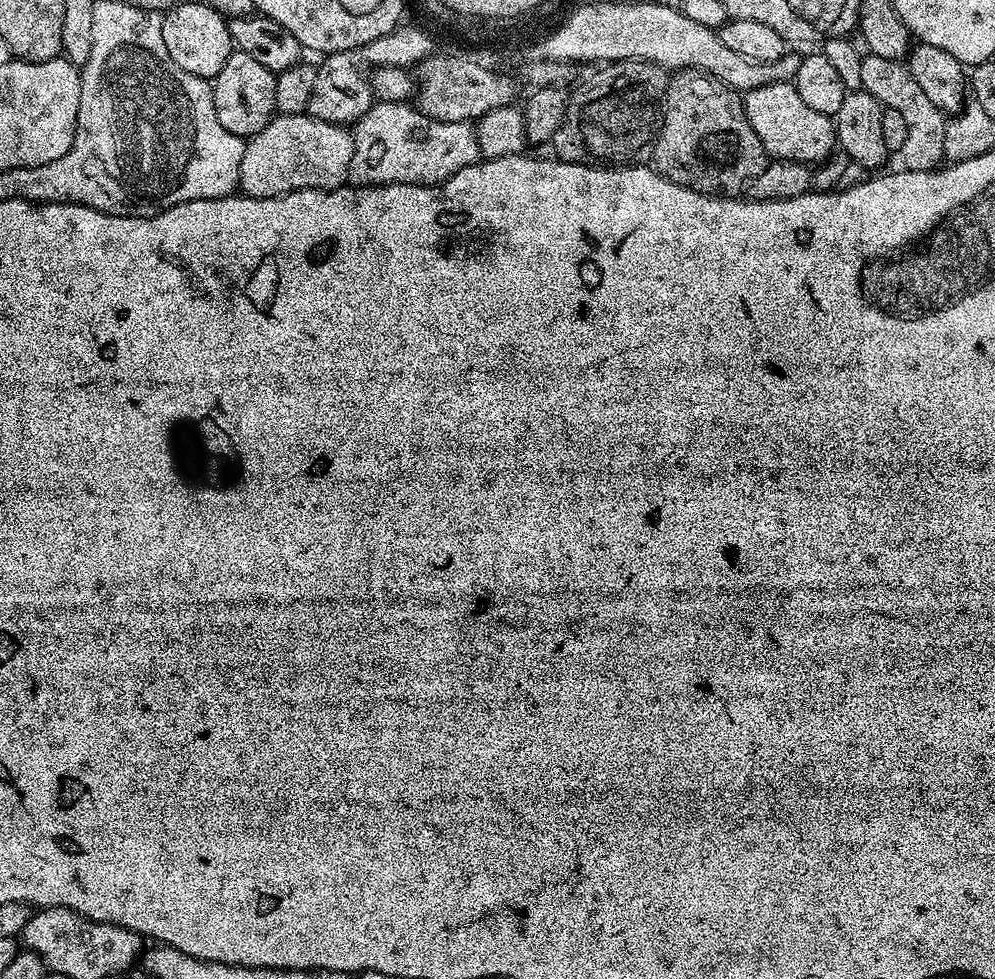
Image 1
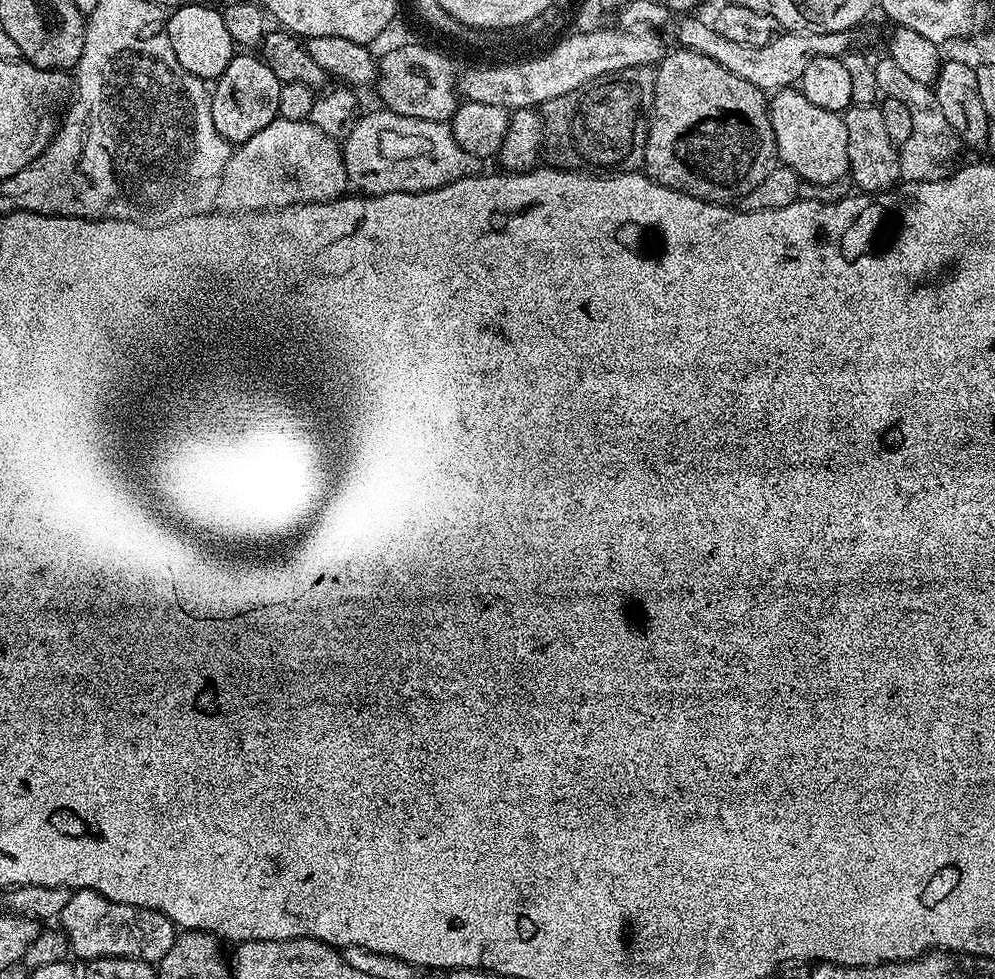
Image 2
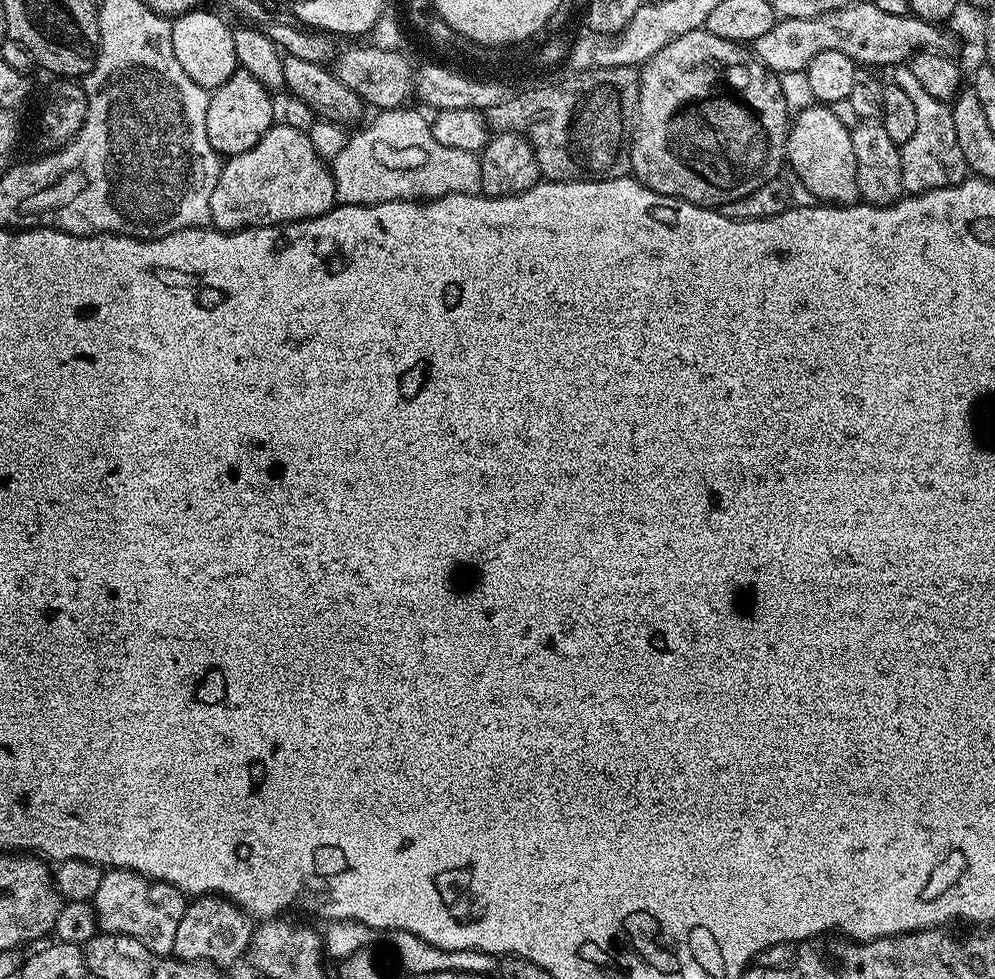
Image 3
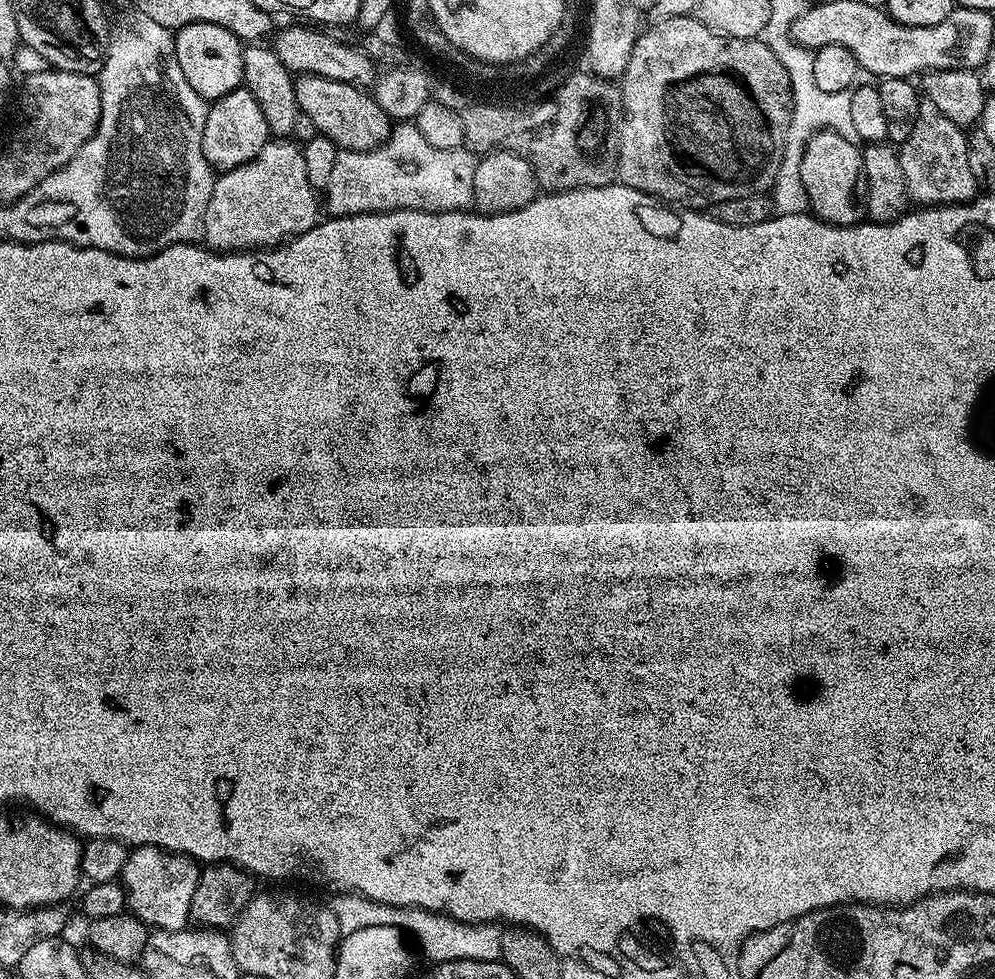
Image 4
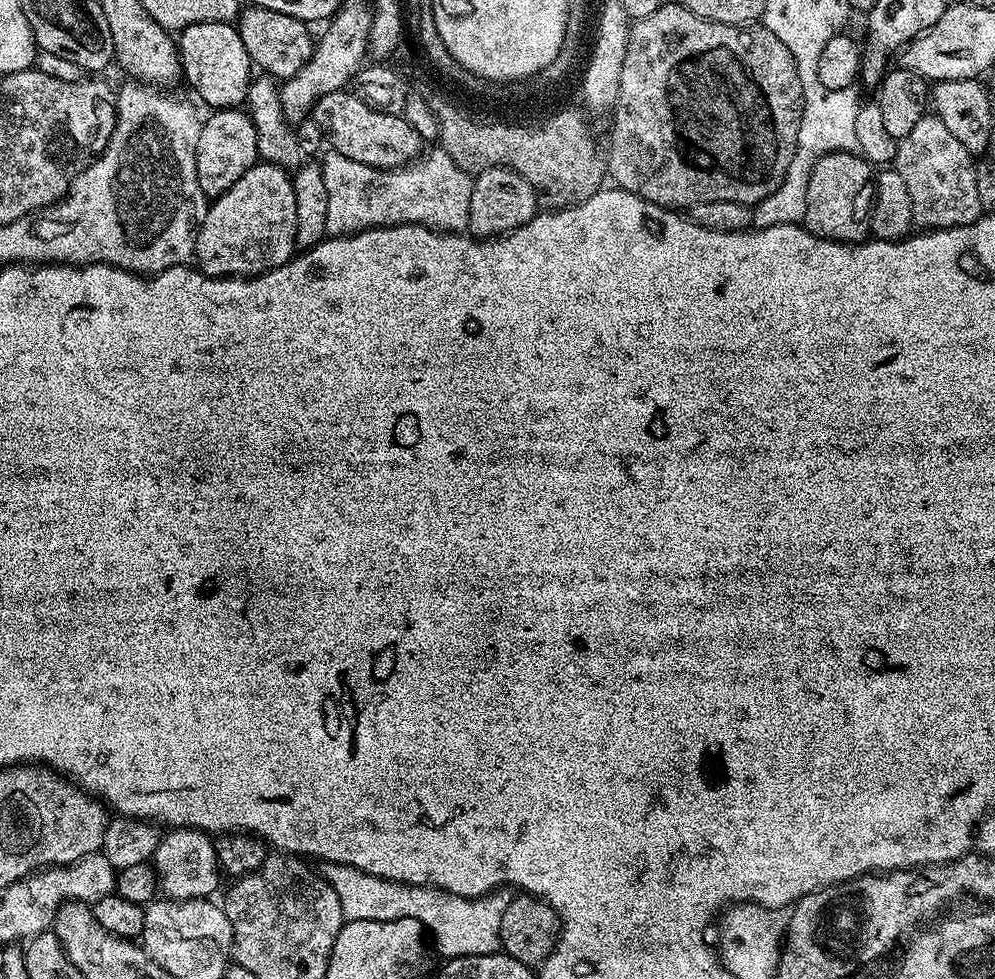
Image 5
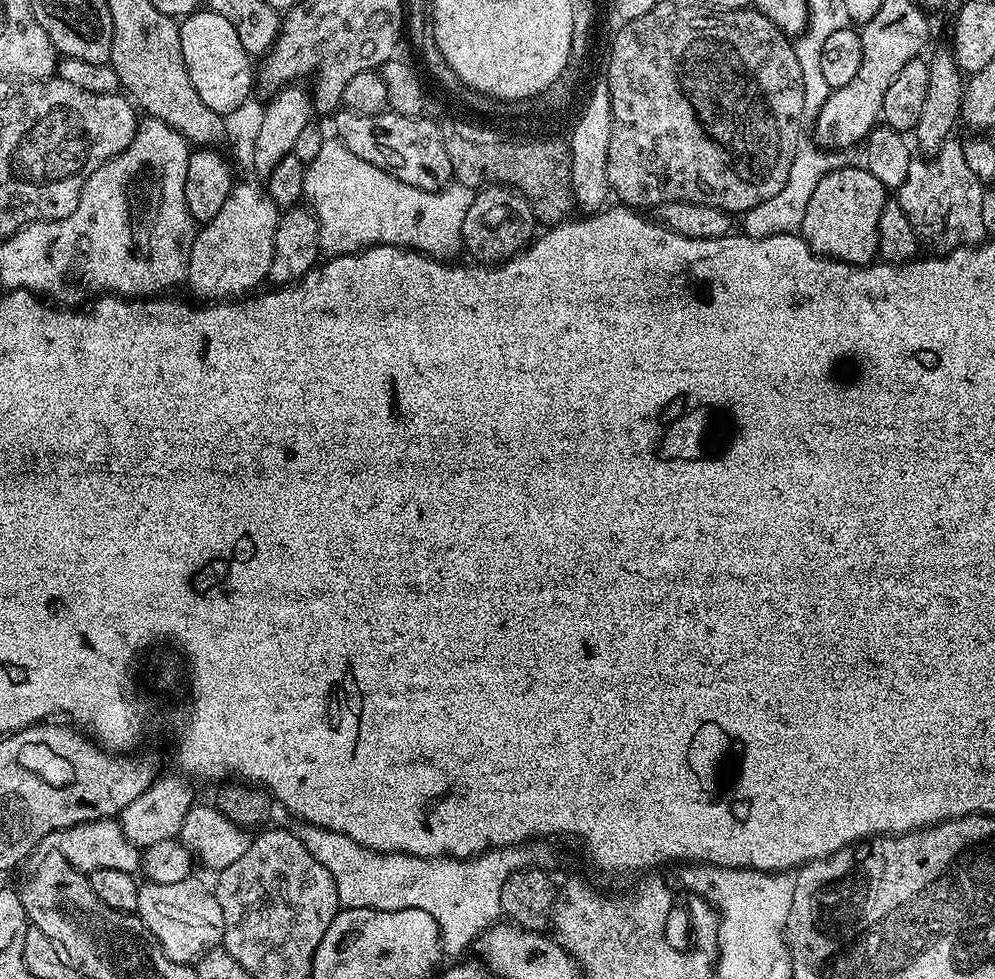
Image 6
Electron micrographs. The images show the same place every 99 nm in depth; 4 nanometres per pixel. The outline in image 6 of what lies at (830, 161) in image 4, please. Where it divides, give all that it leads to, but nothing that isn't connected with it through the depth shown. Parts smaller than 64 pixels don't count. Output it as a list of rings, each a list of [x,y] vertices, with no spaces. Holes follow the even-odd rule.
[[[859,167],[834,170],[814,186],[799,235],[820,256],[847,264],[865,265],[873,263],[878,256],[878,218],[884,209],[886,189],[874,174],[868,172],[867,167]]]

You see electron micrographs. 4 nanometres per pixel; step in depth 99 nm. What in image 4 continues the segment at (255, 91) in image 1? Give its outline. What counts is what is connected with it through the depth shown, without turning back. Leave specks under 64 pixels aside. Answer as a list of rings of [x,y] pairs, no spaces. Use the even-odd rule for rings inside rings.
[[[241,86],[220,100],[211,101],[206,114],[206,126],[202,130],[202,154],[217,173],[229,172],[250,162],[268,145],[270,133],[262,106]]]

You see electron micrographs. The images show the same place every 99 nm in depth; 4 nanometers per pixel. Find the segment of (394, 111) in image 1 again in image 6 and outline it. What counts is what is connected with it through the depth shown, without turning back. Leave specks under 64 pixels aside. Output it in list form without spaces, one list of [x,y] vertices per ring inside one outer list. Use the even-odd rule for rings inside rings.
[[[326,138],[318,158],[305,167],[304,195],[316,214],[318,238],[325,253],[349,256],[376,244],[392,244],[447,261],[461,251],[462,222],[474,192],[455,182],[436,192],[418,190],[418,186],[410,186],[358,158],[340,139]]]

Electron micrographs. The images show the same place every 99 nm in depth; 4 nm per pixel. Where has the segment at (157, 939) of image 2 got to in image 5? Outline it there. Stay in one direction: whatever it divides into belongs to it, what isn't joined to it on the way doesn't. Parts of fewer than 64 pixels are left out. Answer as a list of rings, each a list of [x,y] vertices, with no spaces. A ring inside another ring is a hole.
[[[174,828],[161,835],[151,863],[156,869],[158,888],[169,900],[202,900],[211,897],[220,884],[222,869],[216,861],[216,845],[209,833],[198,828]]]

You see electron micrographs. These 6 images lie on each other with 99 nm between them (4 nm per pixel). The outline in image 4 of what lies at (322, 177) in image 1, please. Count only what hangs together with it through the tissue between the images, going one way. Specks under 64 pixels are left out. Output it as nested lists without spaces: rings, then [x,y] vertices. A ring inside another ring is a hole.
[[[288,138],[269,139],[268,145],[253,160],[215,177],[210,202],[206,206],[203,239],[207,247],[218,252],[271,250],[293,236],[306,234],[306,230],[313,228],[321,219],[322,200],[316,196],[319,196],[317,189],[312,188],[310,178],[306,178],[306,162],[301,145]]]

